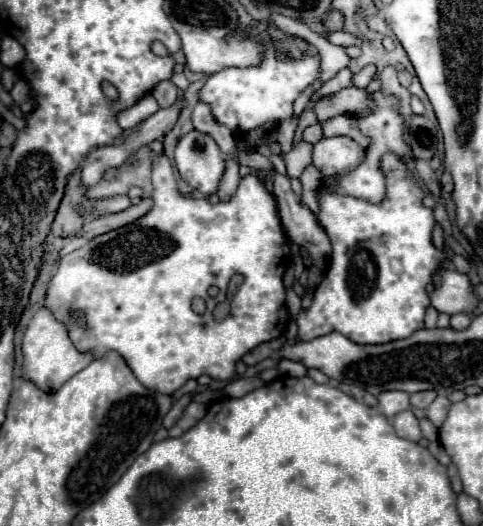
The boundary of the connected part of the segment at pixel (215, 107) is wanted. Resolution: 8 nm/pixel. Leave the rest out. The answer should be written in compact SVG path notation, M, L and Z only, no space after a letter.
M309 49L307 57L299 61L287 61L275 51L267 51L259 67L235 69L227 67L211 75L201 89L201 101L211 105L215 119L227 125L235 133L247 133L265 121L283 121L293 115L293 101L299 93L313 83L319 75L319 53Z

